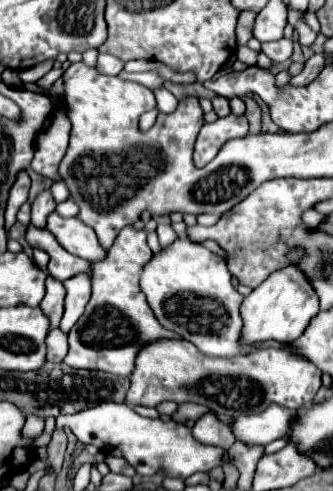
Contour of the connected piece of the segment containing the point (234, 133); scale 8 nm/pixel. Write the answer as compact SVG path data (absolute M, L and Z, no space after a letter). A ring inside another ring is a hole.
M228 115L224 119L204 125L200 129L200 135L196 139L196 149L194 149L196 167L204 167L206 163L210 163L222 149L224 141L244 137L244 135L248 135L248 121L244 115L240 117Z

